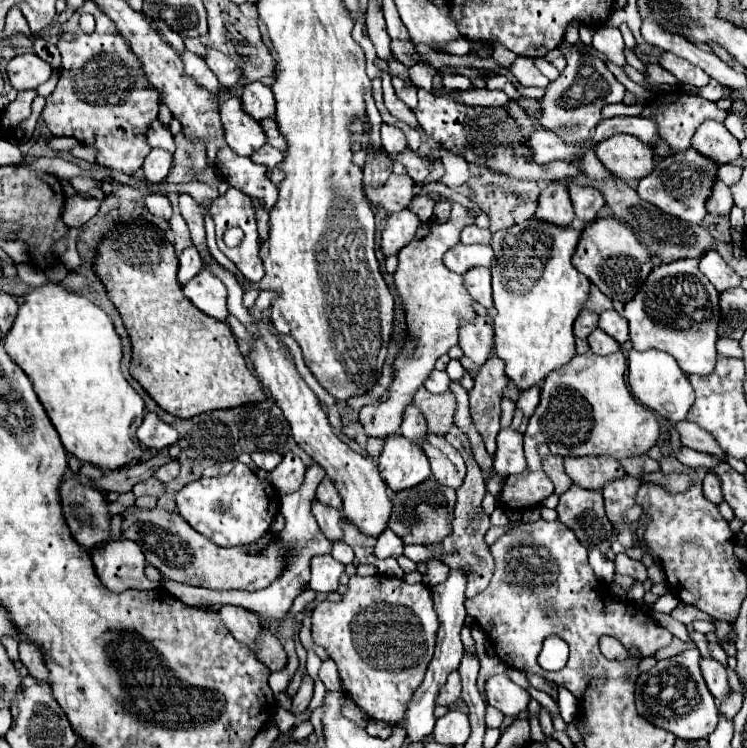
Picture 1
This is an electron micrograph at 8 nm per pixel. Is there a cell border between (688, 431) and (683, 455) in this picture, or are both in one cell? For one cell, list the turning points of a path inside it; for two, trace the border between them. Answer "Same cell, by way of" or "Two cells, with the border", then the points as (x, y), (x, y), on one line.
Two cells, with the border (683, 446), (688, 447), (689, 449), (694, 449), (699, 453), (710, 455), (711, 457), (718, 459), (720, 462)

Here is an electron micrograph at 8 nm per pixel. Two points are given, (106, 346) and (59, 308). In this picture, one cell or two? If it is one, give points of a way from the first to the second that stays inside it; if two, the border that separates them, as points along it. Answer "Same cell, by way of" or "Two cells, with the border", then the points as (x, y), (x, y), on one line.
Same cell, by way of (82, 326)

